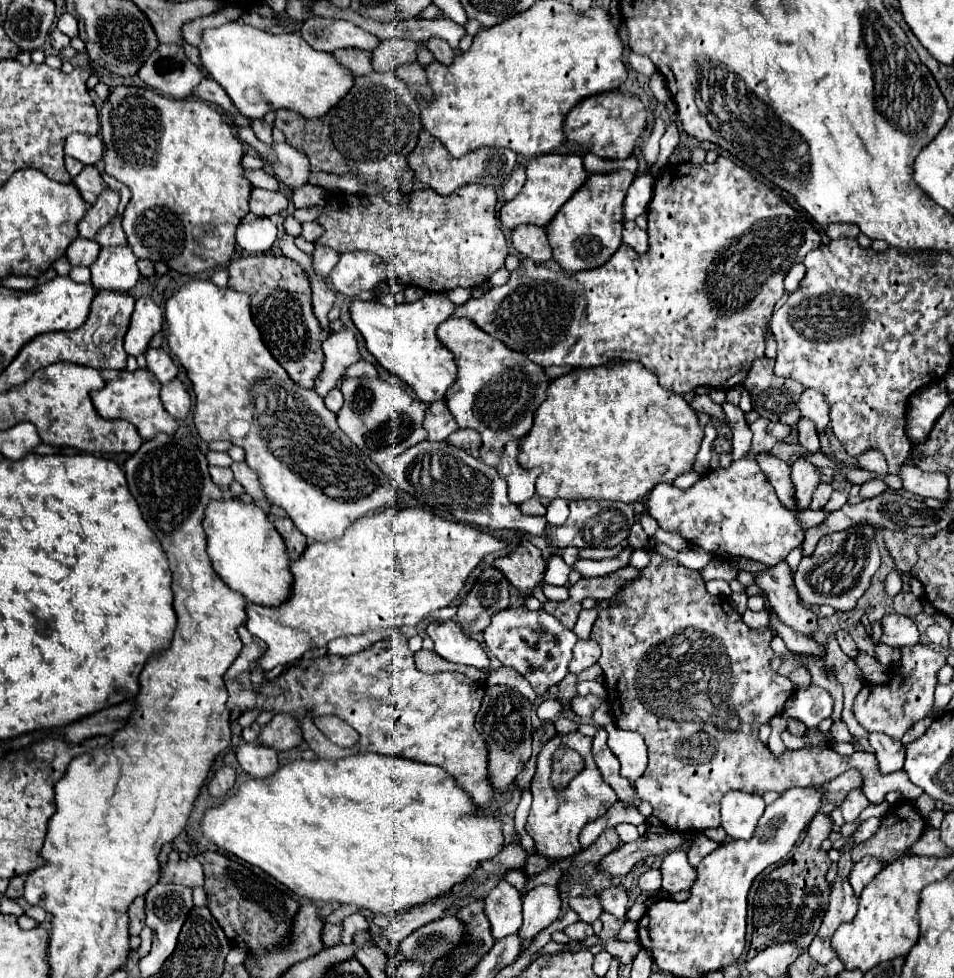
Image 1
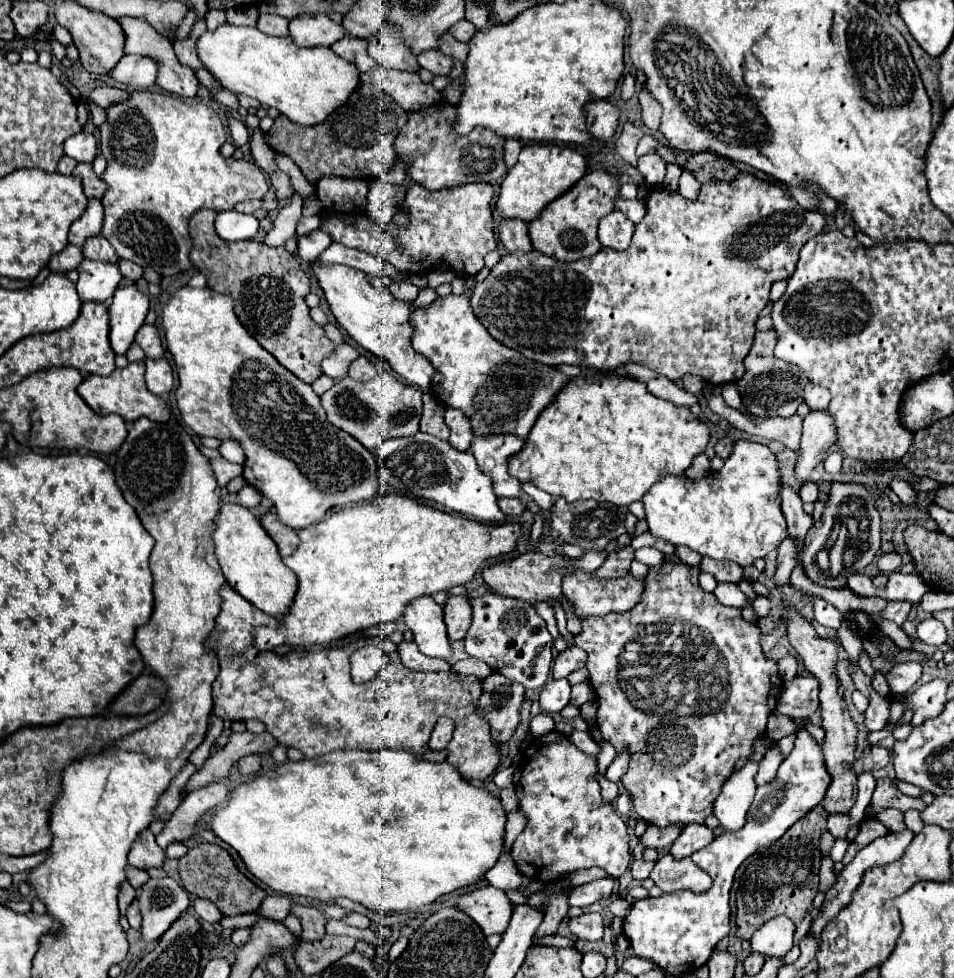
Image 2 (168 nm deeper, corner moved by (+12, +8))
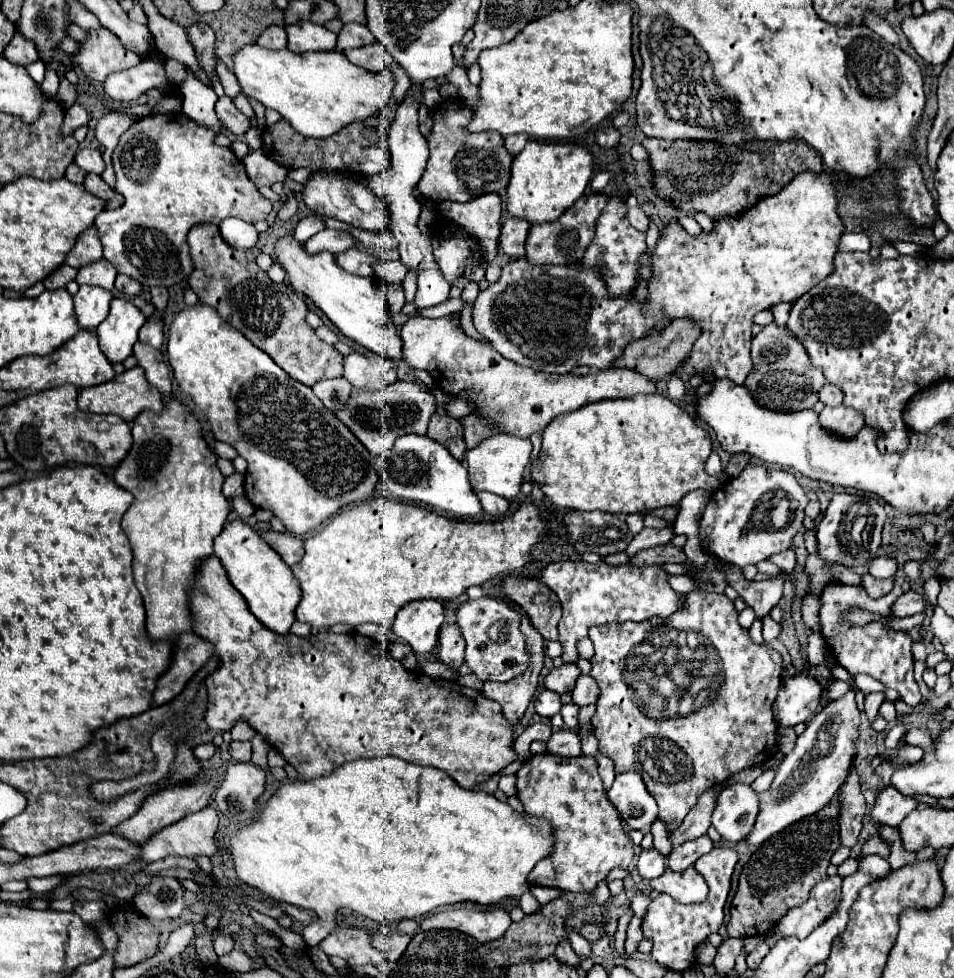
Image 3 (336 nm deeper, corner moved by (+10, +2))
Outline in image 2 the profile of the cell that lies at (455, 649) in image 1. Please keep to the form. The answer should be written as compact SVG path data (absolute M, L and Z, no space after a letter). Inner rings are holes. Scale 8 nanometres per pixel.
M418 597L418 601L410 601L404 621L414 633L414 641L424 655L448 659L454 653L444 625L444 611L432 597Z

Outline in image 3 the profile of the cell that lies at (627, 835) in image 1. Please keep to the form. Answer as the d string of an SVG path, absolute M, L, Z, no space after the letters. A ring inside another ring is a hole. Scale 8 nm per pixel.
M596 753L596 761L598 761L598 773L600 773L602 781L604 781L604 789L608 789L608 785L612 785L612 779L616 775L614 773L614 763L602 753Z

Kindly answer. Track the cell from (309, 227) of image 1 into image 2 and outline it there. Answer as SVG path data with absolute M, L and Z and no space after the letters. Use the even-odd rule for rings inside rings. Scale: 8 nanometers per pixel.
M314 215L314 217L300 217L298 227L296 227L296 235L298 235L298 237L302 237L302 235L312 233L314 229L318 229L320 221L322 221L322 219L320 219L318 215Z

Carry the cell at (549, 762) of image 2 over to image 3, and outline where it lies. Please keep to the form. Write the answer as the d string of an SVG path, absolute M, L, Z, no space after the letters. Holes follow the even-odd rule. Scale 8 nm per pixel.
M534 755L522 763L516 777L518 799L522 801L524 811L548 819L556 829L554 853L530 871L532 885L556 887L574 893L594 891L612 869L626 869L630 865L634 857L632 841L624 835L620 817L606 799L594 757Z

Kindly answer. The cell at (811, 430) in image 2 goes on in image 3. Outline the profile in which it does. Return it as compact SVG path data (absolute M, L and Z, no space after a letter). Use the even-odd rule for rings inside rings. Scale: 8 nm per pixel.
M838 405L838 407L824 407L824 411L820 413L820 423L828 431L852 437L864 427L864 417L860 411L854 411L852 407Z

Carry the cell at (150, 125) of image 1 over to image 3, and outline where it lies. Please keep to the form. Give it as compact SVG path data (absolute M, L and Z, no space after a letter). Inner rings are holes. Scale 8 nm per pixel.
M182 113L142 117L120 137L112 155L112 165L116 171L116 191L124 195L126 201L120 209L102 211L94 221L98 239L104 247L104 259L110 261L118 273L128 275L146 287L172 287L194 269L186 235L196 223L218 225L226 217L242 217L242 221L256 223L268 217L272 203L260 195L256 185L248 179L242 161L232 149L214 145L214 137L216 135L210 129L192 123L192 119Z

